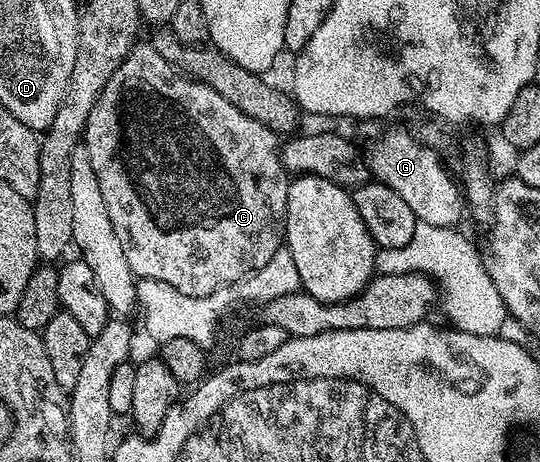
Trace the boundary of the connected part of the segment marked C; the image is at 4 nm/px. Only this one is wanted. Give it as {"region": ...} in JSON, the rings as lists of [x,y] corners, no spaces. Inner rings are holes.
{"region":[[[137,42],[132,45],[123,64],[121,64],[118,70],[114,70],[110,82],[106,82],[106,86],[100,91],[98,102],[90,114],[88,123],[84,125],[82,144],[83,147],[88,149],[90,154],[90,166],[94,166],[94,174],[98,178],[98,186],[102,189],[102,198],[106,202],[106,210],[110,214],[110,222],[114,222],[114,234],[118,234],[118,242],[122,242],[122,254],[126,258],[126,262],[130,262],[130,270],[133,276],[141,280],[166,282],[166,286],[174,286],[174,290],[182,290],[182,294],[205,296],[206,294],[214,294],[219,288],[229,288],[231,284],[238,283],[245,276],[251,276],[252,273],[262,270],[262,266],[266,266],[266,262],[270,262],[270,258],[274,258],[276,251],[285,243],[284,219],[286,218],[286,194],[288,193],[290,183],[290,173],[284,168],[284,163],[280,161],[281,141],[279,139],[276,141],[275,134],[268,128],[271,127],[265,121],[255,120],[246,114],[242,114],[242,110],[238,110],[238,106],[234,106],[234,102],[222,98],[222,94],[218,94],[218,90],[210,90],[210,86],[199,84],[191,76],[179,72],[173,64],[166,62],[166,58],[162,58],[162,54],[158,54],[158,50],[154,50],[152,43],[144,42],[143,44],[143,42]]]}

